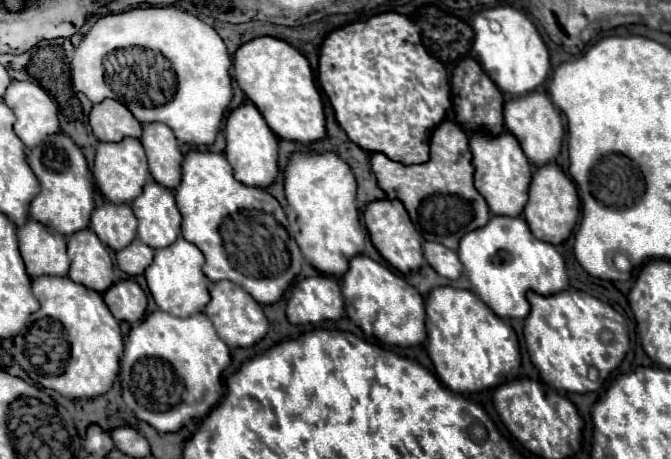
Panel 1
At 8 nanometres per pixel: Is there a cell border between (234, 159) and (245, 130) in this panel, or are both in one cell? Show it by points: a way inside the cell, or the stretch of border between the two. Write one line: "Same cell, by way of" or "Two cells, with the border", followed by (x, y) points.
Same cell, by way of (238, 144)

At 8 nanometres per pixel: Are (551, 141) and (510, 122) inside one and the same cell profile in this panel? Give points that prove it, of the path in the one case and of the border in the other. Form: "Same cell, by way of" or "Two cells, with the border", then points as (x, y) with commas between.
Same cell, by way of (529, 129)

